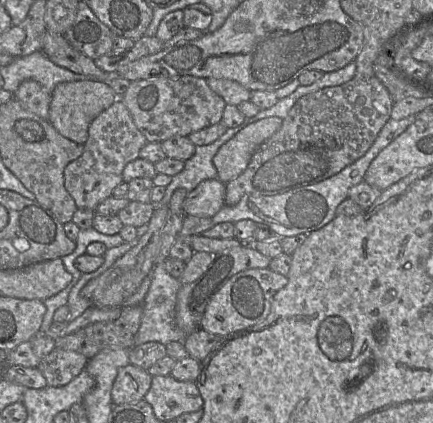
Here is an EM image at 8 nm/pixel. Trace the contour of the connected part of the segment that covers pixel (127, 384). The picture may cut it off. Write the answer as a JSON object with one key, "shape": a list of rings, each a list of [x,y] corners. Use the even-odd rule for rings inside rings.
{"shape":[[[131,363],[121,367],[112,387],[113,405],[136,403],[144,399],[151,383],[152,376],[148,370]]]}

